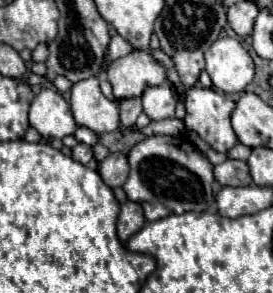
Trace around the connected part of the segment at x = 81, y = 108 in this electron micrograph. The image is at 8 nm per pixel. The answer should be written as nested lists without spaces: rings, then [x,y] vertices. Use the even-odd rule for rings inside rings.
[[[83,80],[71,88],[71,112],[79,126],[93,130],[95,134],[115,132],[119,128],[117,102],[107,100],[99,90],[99,80]]]

